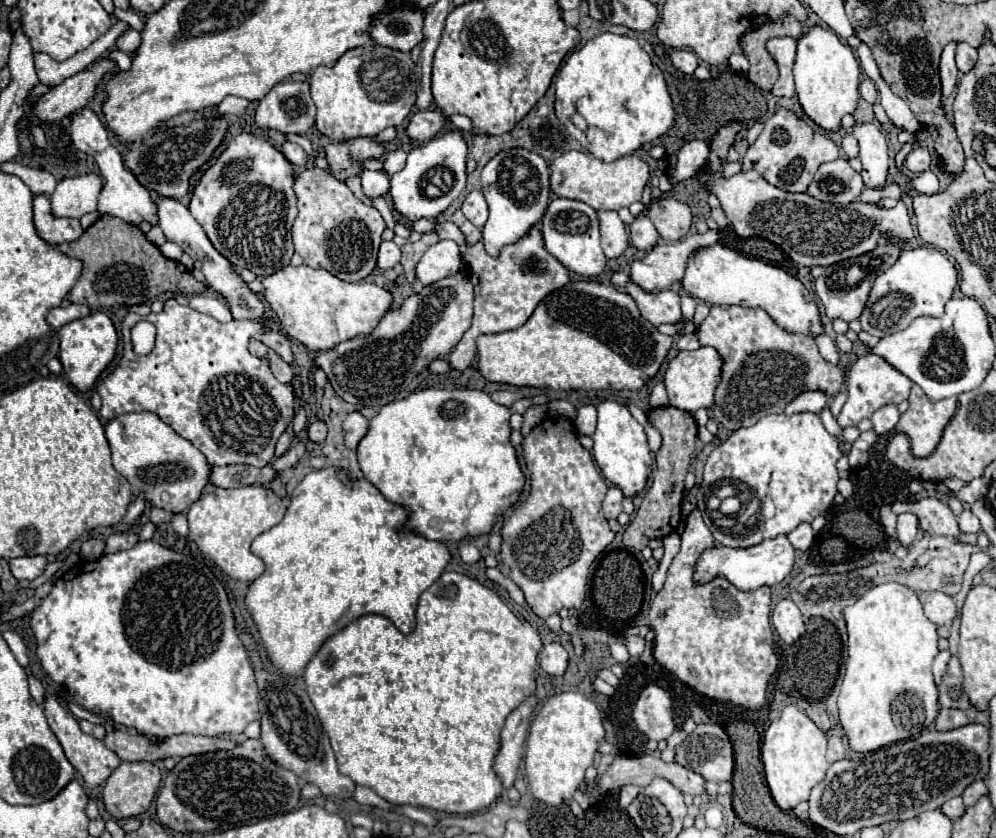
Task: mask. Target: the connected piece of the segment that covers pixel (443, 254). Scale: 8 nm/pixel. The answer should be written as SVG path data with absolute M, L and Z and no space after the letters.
M439 240L419 260L415 274L421 284L433 284L441 278L457 274L461 268L459 246L453 240Z

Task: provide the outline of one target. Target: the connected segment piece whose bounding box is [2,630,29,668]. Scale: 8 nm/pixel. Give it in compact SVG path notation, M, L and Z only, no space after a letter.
M7 630L2 633L2 637L7 642L10 650L14 654L17 661L26 668L29 665L27 648L21 637L14 631Z

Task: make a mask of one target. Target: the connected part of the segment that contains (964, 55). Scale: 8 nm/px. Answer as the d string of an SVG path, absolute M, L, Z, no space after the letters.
M961 42L957 46L957 56L955 58L957 58L957 68L961 72L969 72L977 62L977 48L969 46L967 42Z

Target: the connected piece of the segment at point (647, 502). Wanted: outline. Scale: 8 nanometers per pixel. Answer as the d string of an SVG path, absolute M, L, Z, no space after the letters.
M671 406L653 408L647 414L649 422L661 432L663 446L657 452L657 466L653 472L653 484L645 492L645 498L637 510L637 516L627 524L623 532L623 544L629 550L643 550L651 538L665 538L675 532L681 522L681 498L683 498L683 478L689 472L689 462L695 452L697 424L693 416L685 410L677 410Z

